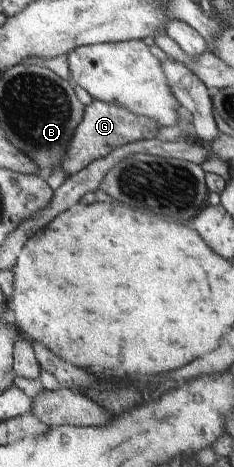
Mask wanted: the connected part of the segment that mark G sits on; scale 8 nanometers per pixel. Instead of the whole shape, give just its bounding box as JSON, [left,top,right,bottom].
[64,100,160,175]

